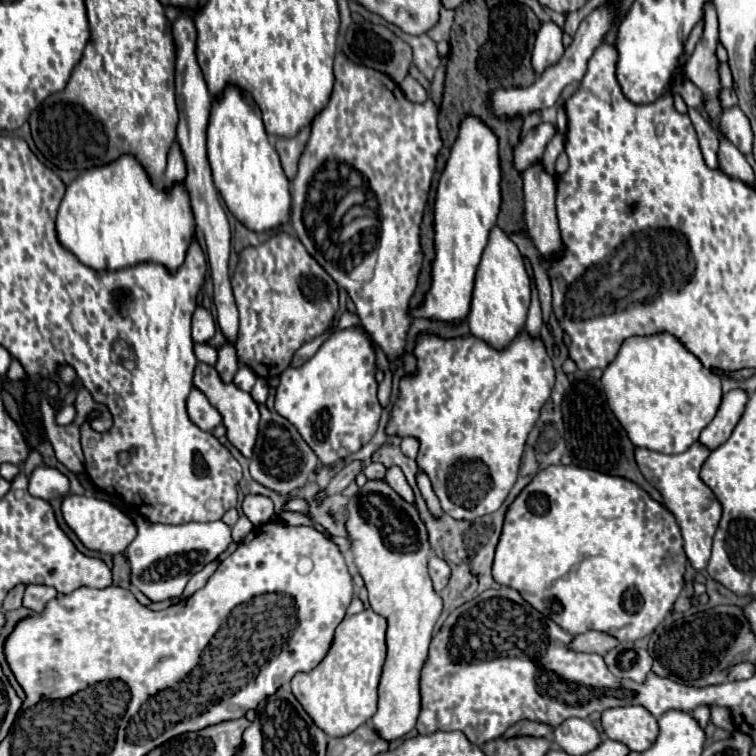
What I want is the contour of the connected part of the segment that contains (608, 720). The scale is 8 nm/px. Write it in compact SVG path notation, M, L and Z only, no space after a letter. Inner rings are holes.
M643 706L607 708L601 718L601 726L611 740L623 742L629 750L647 750L659 732L657 718Z

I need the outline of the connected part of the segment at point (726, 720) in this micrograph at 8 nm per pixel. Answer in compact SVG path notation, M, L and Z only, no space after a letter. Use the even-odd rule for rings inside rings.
M713 708L713 712L711 712L711 722L715 724L715 726L719 726L719 728L723 728L723 730L733 730L733 724L731 724L731 718L729 718L729 712L725 710L725 708Z

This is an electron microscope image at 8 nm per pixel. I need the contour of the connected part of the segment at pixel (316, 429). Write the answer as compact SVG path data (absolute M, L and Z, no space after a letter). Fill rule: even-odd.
M363 328L333 332L303 366L289 366L275 392L275 412L285 416L317 454L321 464L333 464L361 450L381 418L375 382L375 350Z

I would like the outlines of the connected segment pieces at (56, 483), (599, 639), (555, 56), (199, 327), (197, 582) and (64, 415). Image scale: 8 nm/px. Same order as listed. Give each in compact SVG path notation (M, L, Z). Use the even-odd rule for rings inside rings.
M39 466L33 470L29 478L29 492L35 498L43 498L43 500L61 498L69 492L69 480L55 468Z
M595 630L573 636L573 640L571 640L571 648L575 652L595 652L599 656L609 652L613 646L617 646L617 640L613 636L607 636L603 632L595 632Z
M543 22L541 30L537 32L535 48L533 48L533 68L537 74L541 74L545 68L559 62L563 56L563 44L561 44L563 30L555 22Z
M197 306L193 312L193 322L191 322L191 338L197 344L205 344L213 338L215 334L215 322L213 316L207 308Z
M213 560L213 562L209 562L203 570L199 570L199 572L189 580L189 584L187 584L187 588L185 588L185 592L183 592L181 598L189 598L193 592L197 592L199 588L203 588L205 582L209 580L209 576L217 570L217 566L219 566L219 560Z
M67 404L63 410L59 410L59 412L57 412L55 422L63 426L63 424L71 424L71 422L73 422L73 418L75 418L75 406L73 406L73 404Z

